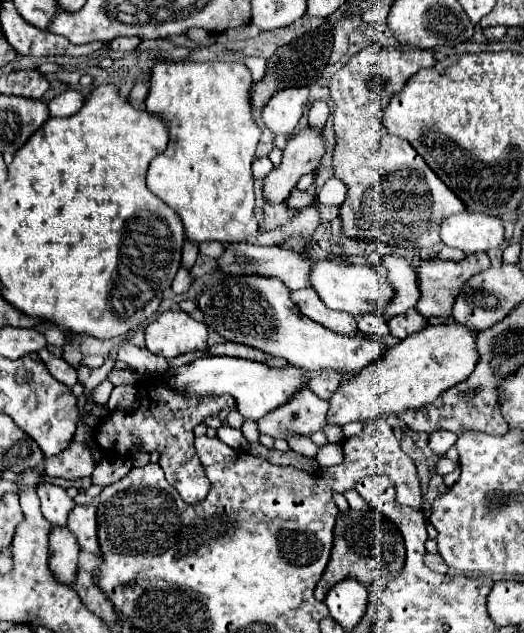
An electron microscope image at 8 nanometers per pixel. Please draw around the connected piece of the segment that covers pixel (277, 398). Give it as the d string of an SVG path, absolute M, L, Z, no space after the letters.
M207 355L203 359L197 359L189 365L175 369L175 373L167 371L163 375L163 379L171 387L177 387L177 391L181 391L181 393L185 393L185 391L195 393L195 395L229 393L237 401L237 411L245 419L251 419L251 421L259 421L267 413L285 405L307 385L303 369L297 369L297 367L275 369L275 367L267 367L265 363L259 363L259 361L241 359L241 357L225 357L225 355Z

